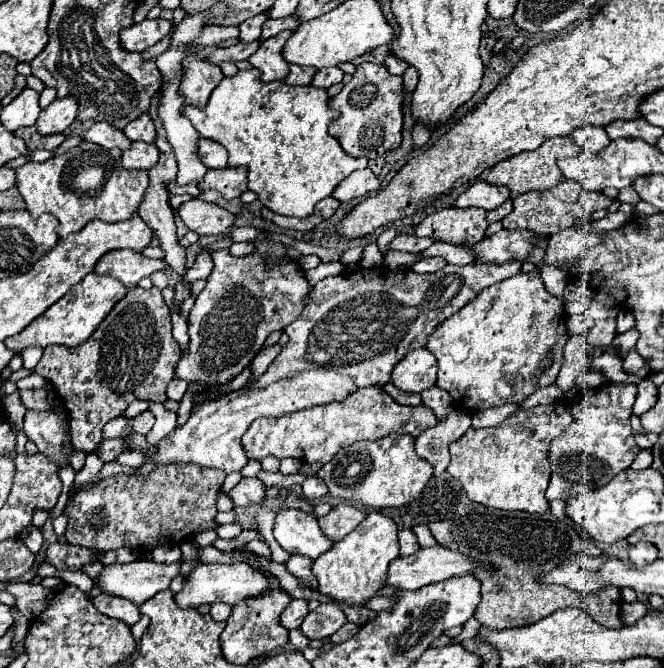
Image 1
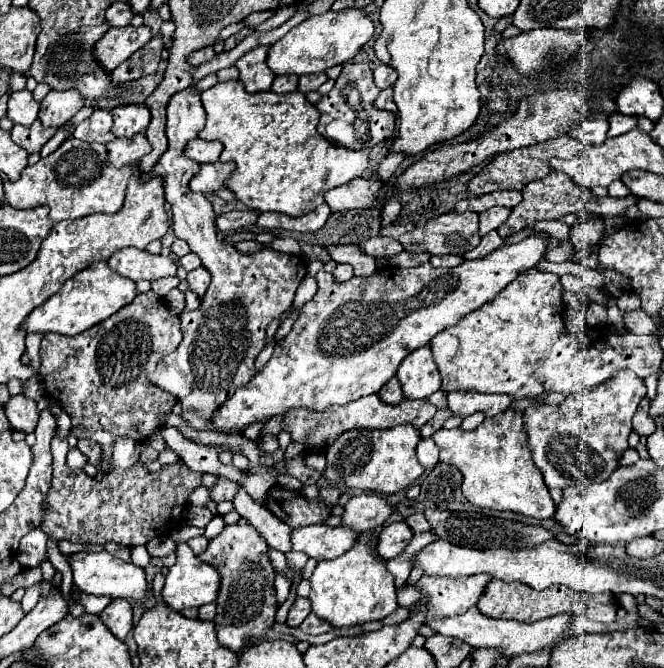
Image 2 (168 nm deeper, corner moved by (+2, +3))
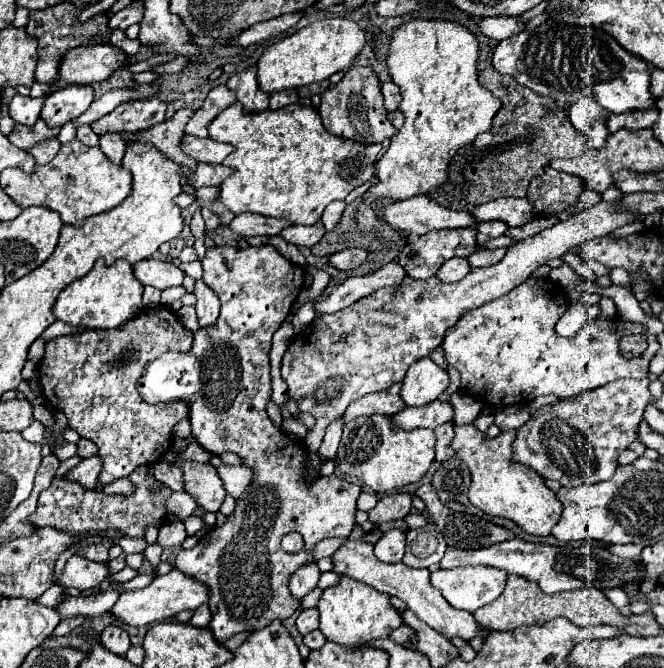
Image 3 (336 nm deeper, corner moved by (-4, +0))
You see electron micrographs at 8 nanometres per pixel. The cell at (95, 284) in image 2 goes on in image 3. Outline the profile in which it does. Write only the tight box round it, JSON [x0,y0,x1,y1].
[54,260,144,328]

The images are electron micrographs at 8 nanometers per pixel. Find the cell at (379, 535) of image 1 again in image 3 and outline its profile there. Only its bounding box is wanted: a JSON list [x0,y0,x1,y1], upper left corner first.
[320,576,402,648]

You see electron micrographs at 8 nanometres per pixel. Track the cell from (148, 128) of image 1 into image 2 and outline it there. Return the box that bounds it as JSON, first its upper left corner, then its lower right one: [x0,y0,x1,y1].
[112,103,150,137]

